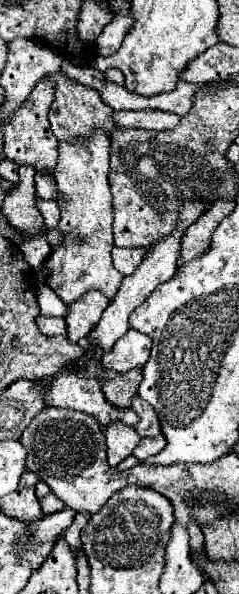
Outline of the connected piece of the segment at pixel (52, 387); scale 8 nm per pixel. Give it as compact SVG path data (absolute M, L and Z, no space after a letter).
M64 373L56 377L46 377L40 381L40 385L46 393L46 405L88 413L100 425L110 425L118 419L126 425L138 423L138 415L132 409L118 409L106 403L98 379Z

